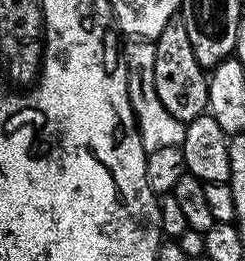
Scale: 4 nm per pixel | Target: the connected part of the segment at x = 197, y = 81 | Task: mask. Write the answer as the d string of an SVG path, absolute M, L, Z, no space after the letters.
M182 16L171 17L169 23L165 23L161 35L155 37L154 43L157 51L157 68L153 71L153 80L157 82L157 96L165 106L165 111L169 111L169 115L174 115L176 119L181 119L185 123L204 116L207 113L209 99L209 77L201 63L197 63L197 55L193 55L193 46Z

